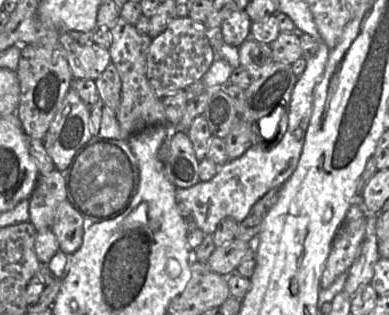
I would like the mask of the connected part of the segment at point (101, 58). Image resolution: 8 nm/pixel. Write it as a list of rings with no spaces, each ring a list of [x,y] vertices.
[[[60,31],[60,43],[74,78],[96,80],[111,62],[108,49],[96,43],[81,45],[67,31]]]

